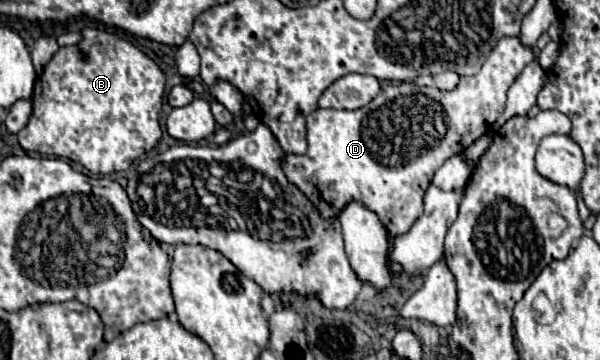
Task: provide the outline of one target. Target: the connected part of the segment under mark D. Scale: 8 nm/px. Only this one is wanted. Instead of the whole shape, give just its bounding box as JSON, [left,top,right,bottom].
[280,37,534,249]

